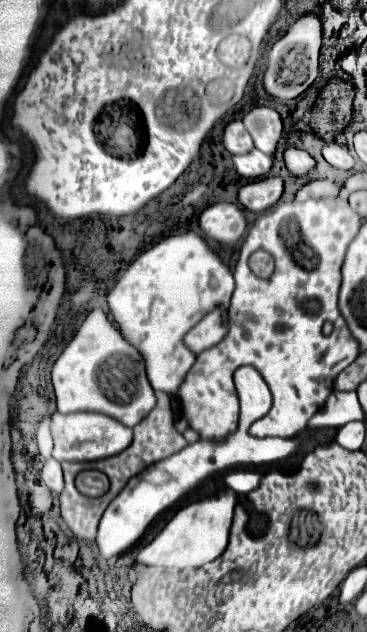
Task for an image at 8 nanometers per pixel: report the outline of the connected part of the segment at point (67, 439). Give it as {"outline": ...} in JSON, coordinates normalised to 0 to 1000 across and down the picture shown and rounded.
{"outline":[[[207,652],[207,655],[163,655],[142,658],[142,690],[147,690],[147,715],[153,728],[185,731],[229,731],[229,728],[278,728],[311,722],[349,709],[360,699],[360,677],[338,674],[327,665],[267,655],[267,652]]]}

